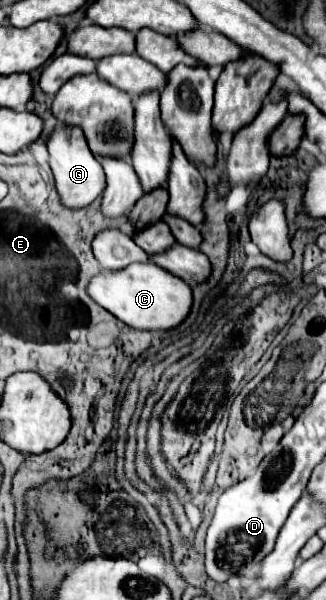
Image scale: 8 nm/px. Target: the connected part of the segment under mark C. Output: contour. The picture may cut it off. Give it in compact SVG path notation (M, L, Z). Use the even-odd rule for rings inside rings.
M131 263L119 271L99 271L87 283L89 297L135 329L171 329L191 309L191 287L155 263Z

